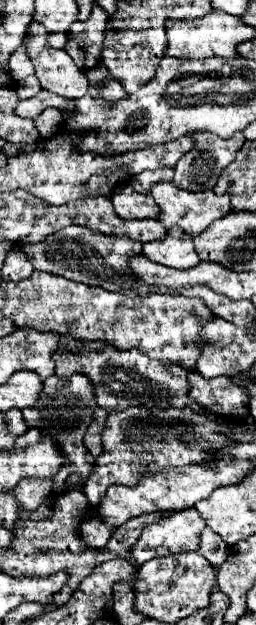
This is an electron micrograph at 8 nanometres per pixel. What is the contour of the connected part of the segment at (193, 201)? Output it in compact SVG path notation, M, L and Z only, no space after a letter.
M161 182L161 184L153 184L153 198L157 202L157 206L161 208L159 212L159 222L165 228L171 226L179 226L183 232L197 236L201 234L213 220L219 220L223 216L227 216L231 212L231 196L221 194L217 196L213 190L203 190L203 192L187 192L177 188L171 182Z

